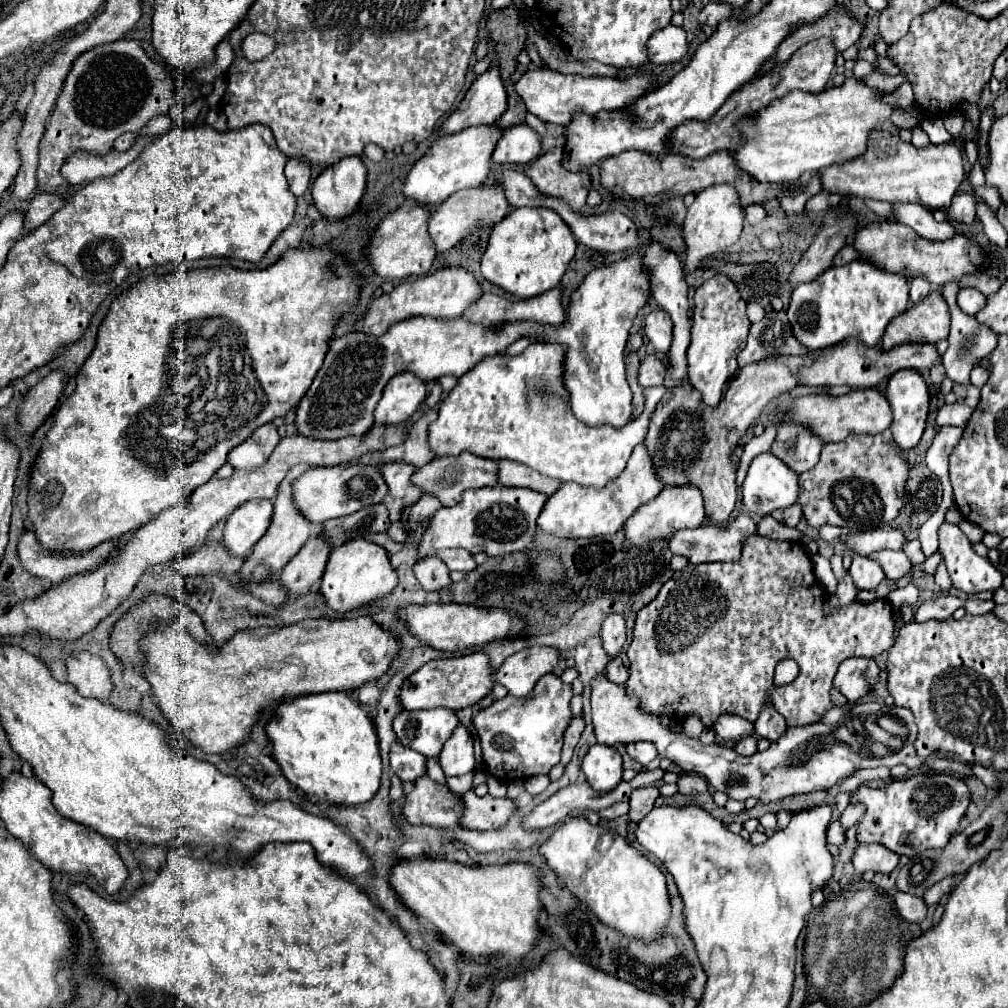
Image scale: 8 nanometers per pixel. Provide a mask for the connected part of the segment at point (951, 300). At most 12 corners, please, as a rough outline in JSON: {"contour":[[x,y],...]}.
{"contour":[[957,282],[943,286],[951,308],[947,376],[971,386],[973,362],[997,346],[989,326],[957,306]]}

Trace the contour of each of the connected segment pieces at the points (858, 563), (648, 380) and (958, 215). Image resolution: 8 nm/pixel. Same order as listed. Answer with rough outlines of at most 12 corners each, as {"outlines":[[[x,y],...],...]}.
{"outlines":[[[853,556],[849,574],[859,590],[873,590],[885,580],[881,566]],[[647,356],[639,366],[641,388],[663,386],[665,364]],[[955,194],[947,222],[973,224],[977,200],[973,194]]]}

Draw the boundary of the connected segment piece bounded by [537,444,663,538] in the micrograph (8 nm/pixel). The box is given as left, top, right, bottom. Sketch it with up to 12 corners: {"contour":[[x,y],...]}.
{"contour":[[645,444],[601,490],[573,482],[537,526],[561,538],[615,534],[663,482]]}

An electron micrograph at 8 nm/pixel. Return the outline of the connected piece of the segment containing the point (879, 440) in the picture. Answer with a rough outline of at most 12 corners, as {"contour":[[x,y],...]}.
{"contour":[[883,434],[823,446],[799,476],[809,526],[873,530],[909,462]]}

